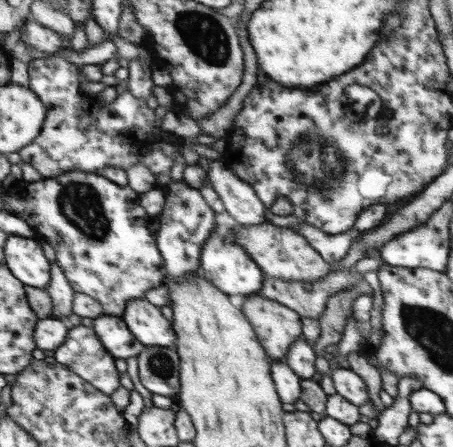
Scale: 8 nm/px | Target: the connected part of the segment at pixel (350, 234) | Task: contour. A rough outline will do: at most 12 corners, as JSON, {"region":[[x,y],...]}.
{"region":[[302,222],[294,229],[329,264],[339,262],[357,232],[328,235]]}

